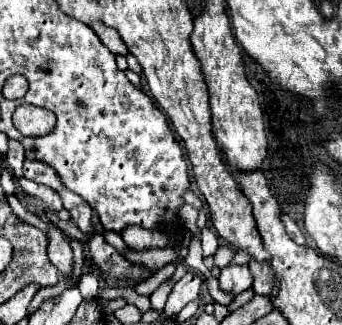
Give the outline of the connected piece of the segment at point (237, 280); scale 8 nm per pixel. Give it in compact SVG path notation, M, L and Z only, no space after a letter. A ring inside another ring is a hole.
M229 263L227 267L221 269L219 283L221 283L223 289L229 289L233 293L241 293L241 291L253 287L253 275L251 275L249 267L237 265L237 263Z

